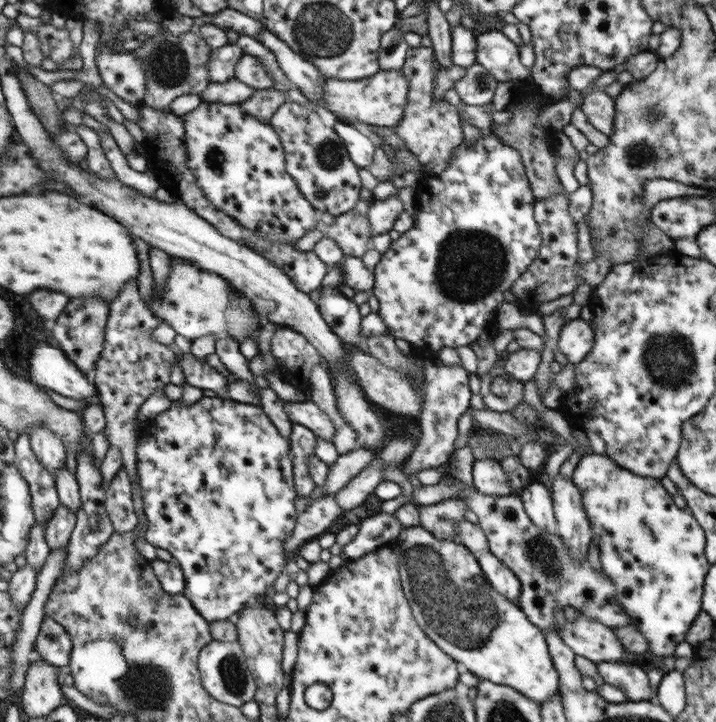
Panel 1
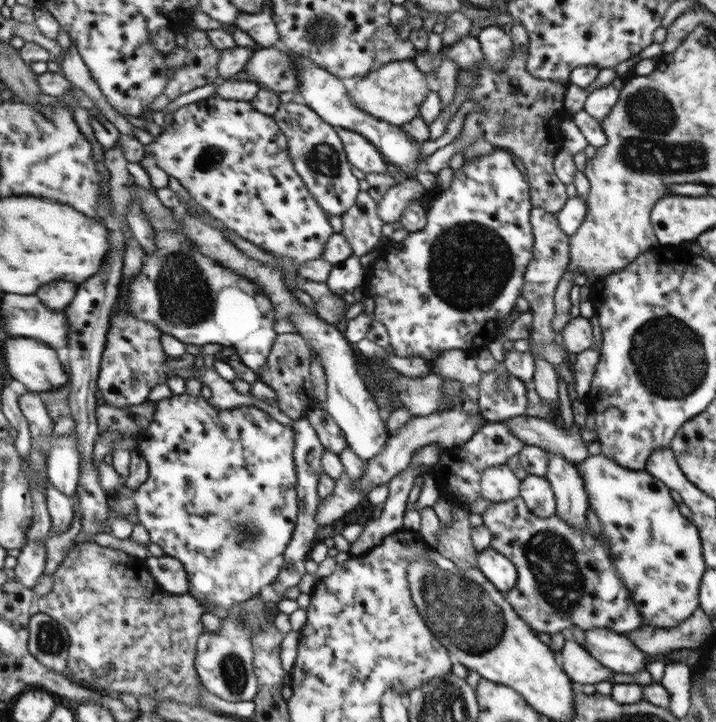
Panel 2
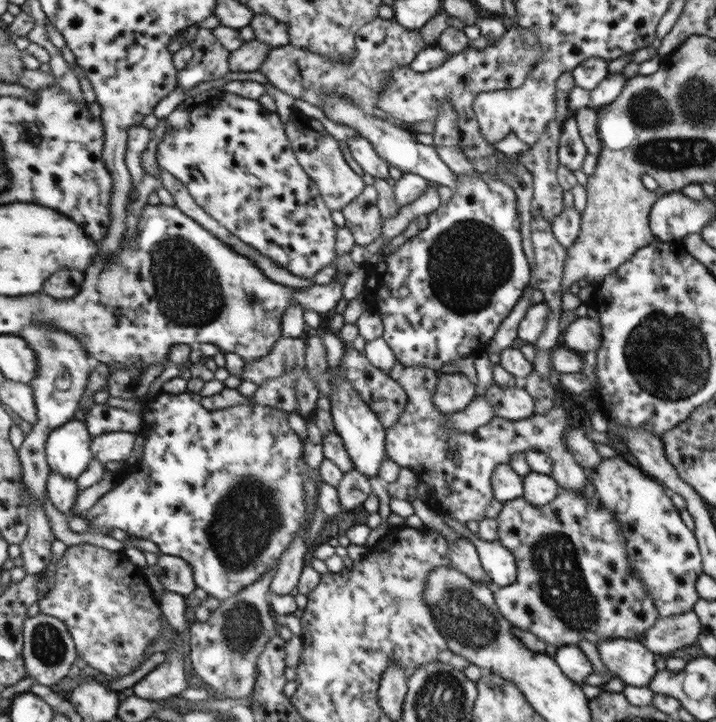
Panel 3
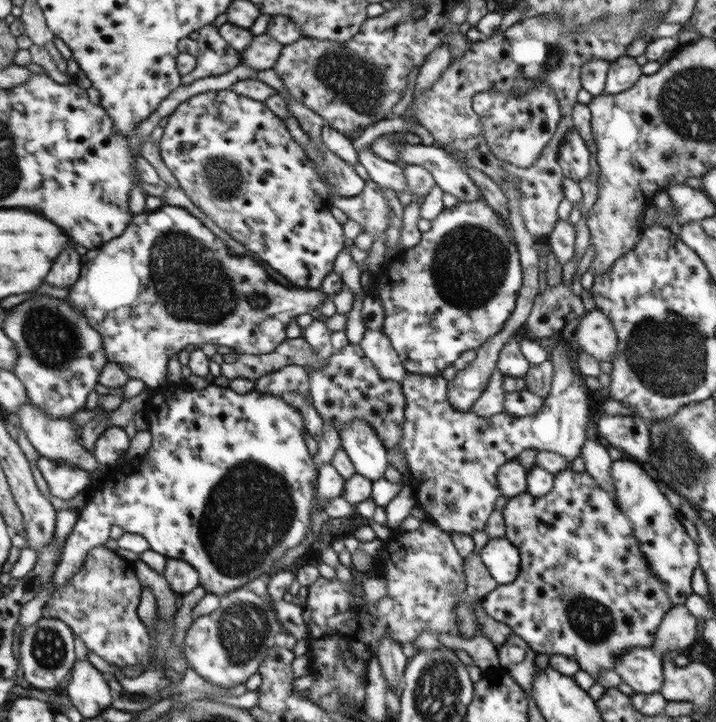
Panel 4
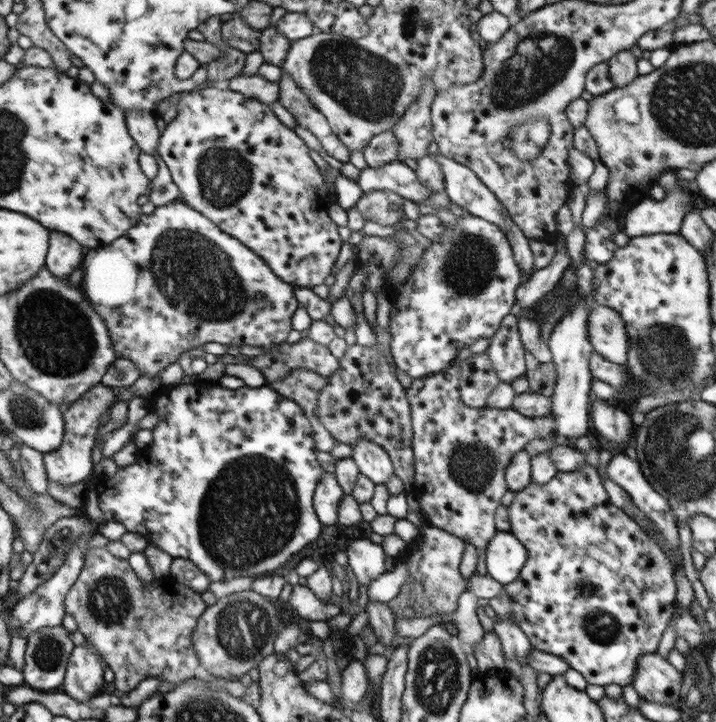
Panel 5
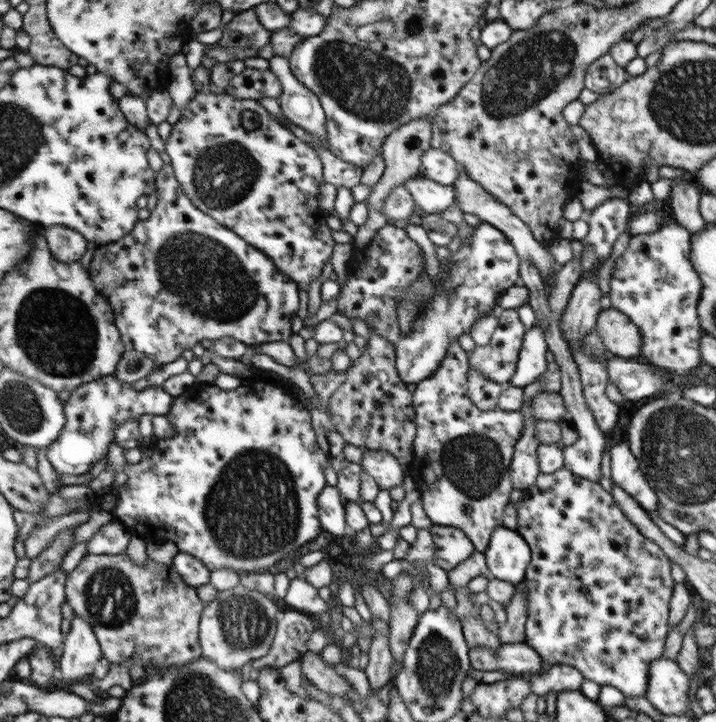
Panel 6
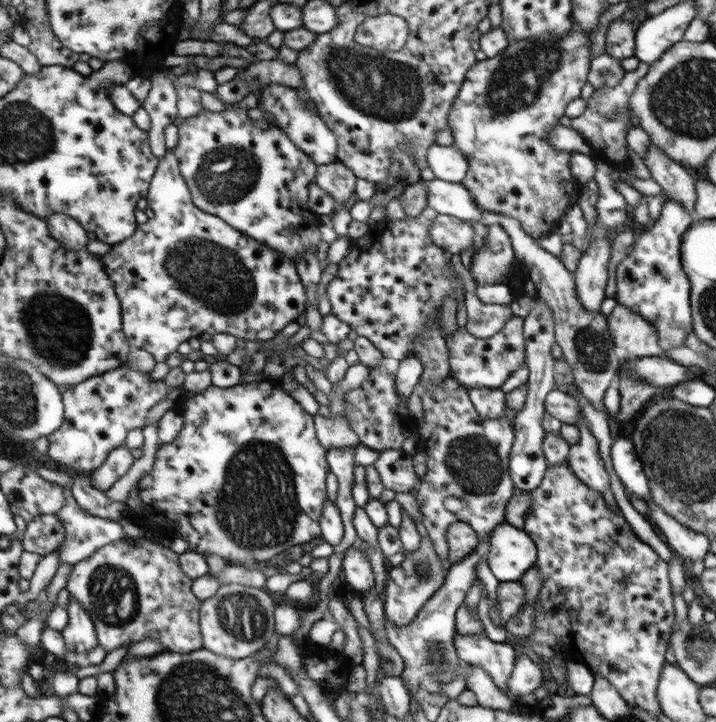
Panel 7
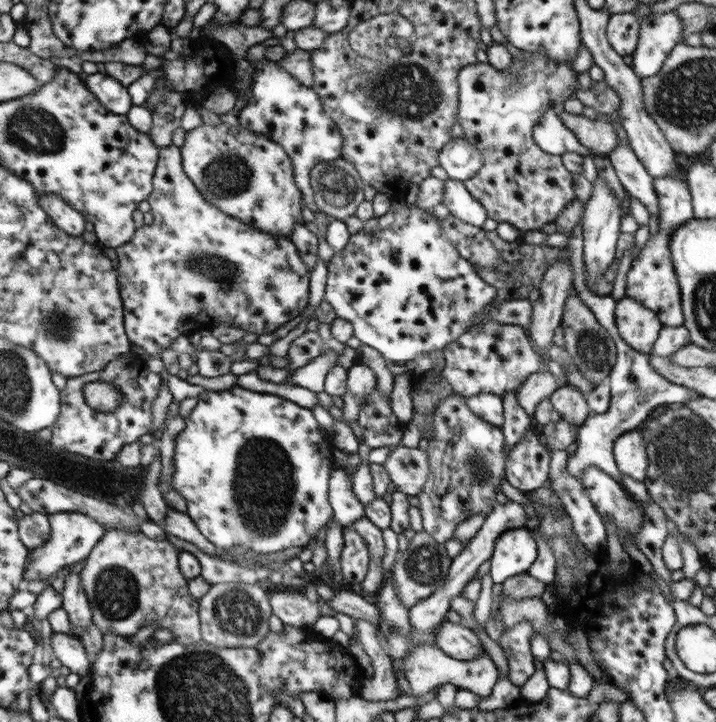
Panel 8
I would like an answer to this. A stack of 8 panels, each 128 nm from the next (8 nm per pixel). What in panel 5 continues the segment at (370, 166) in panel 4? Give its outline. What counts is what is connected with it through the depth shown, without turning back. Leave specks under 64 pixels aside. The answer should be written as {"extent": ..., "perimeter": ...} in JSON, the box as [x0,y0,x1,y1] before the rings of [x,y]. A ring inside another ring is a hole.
{"extent":[356,160,435,203],"perimeter":[[[395,160],[380,168],[364,168],[356,181],[364,194],[372,190],[389,190],[414,203],[426,202],[435,192],[420,183],[419,176],[413,169]]]}

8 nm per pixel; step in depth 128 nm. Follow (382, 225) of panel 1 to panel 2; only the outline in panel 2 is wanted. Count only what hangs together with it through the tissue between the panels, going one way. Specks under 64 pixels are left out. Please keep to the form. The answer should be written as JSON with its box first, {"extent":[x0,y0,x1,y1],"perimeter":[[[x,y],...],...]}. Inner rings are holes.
{"extent":[377,178,427,224],"perimeter":[[[408,178],[406,181],[396,183],[377,203],[378,215],[384,224],[398,222],[410,202],[418,201],[425,194],[427,191],[416,178]]]}

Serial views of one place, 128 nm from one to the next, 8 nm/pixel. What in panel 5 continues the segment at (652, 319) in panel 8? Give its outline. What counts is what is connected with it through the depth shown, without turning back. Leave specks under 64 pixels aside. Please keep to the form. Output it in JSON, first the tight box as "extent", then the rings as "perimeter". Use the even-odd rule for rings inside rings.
{"extent":[589,306,631,363],"perimeter":[[[593,306],[589,335],[596,353],[610,362],[627,363],[631,351],[629,332],[621,314],[615,309]]]}

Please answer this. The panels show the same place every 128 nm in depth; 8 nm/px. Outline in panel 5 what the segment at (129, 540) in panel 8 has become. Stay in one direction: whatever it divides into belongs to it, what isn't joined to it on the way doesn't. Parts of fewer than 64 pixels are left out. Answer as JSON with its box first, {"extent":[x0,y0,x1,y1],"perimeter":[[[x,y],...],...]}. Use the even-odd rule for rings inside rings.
{"extent":[66,547,207,694],"perimeter":[[[105,547],[87,553],[86,566],[66,600],[68,614],[74,616],[79,630],[87,640],[102,651],[104,660],[115,674],[112,686],[123,694],[134,690],[148,677],[158,678],[166,685],[176,685],[180,681],[194,677],[199,665],[199,656],[192,645],[192,632],[196,630],[196,624],[206,608],[207,603],[203,600],[202,594],[183,586],[170,574],[155,578],[144,585],[130,567],[128,560],[116,558]]]}

